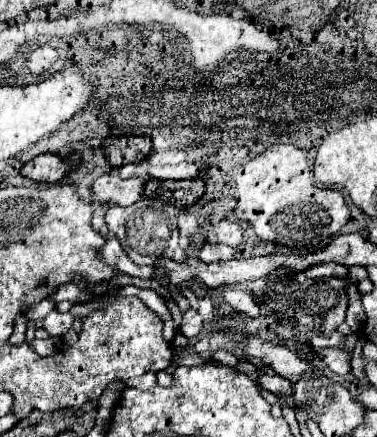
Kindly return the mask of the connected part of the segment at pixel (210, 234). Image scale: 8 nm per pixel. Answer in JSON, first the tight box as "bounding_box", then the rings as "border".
{"bounding_box":[207,220,243,246],"border":[[[219,220],[207,230],[207,240],[213,244],[229,244],[229,246],[239,246],[243,238],[243,232],[237,222],[231,220]]]}

